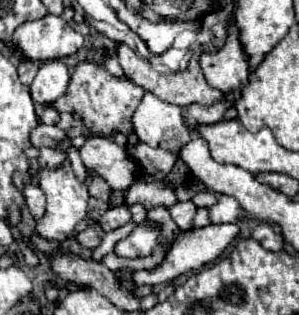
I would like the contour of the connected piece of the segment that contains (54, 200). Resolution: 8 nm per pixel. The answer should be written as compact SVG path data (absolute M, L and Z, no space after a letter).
M66 159L60 167L56 169L48 169L48 167L40 167L38 173L38 187L44 191L46 195L46 213L36 221L36 233L48 241L64 241L74 227L86 217L88 213L88 189L86 185L74 175L70 159Z

